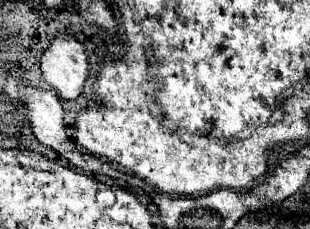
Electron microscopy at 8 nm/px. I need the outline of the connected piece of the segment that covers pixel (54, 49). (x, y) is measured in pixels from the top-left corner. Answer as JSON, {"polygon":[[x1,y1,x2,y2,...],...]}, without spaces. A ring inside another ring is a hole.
{"polygon":[[70,26,64,30,64,34,56,34,56,38,44,50,42,74,62,98,74,100,82,94,88,78,88,58,84,46,76,40]]}

